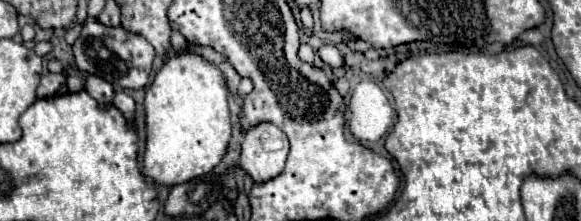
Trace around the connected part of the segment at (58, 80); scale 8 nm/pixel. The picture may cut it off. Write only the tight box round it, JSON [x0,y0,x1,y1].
[38,74,66,98]

